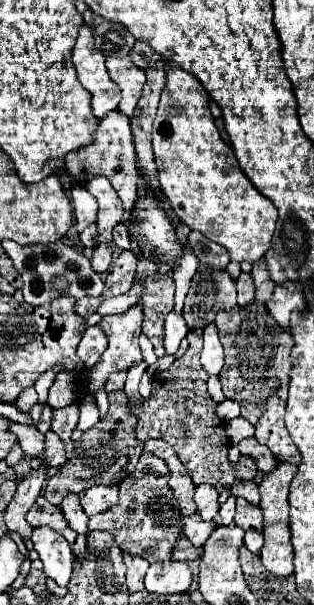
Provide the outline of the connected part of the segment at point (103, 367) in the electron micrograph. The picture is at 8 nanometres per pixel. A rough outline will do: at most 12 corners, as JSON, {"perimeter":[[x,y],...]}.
{"perimeter":[[142,306],[104,316],[108,350],[78,376],[96,392],[110,374],[142,360]]}

